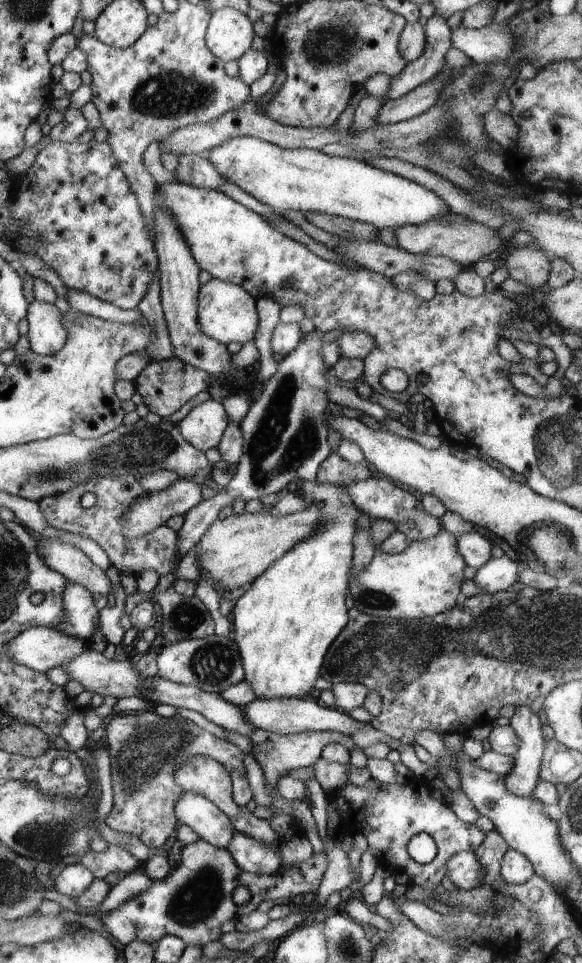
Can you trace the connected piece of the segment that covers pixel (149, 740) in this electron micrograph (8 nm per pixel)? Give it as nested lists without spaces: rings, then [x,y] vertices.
[[[154,710],[134,716],[113,713],[105,719],[103,727],[106,729],[103,741],[108,744],[114,790],[114,806],[105,823],[114,831],[138,838],[150,849],[165,851],[176,839],[179,821],[175,807],[185,791],[176,783],[175,773],[192,758],[209,757],[223,766],[230,774],[237,796],[235,802],[239,806],[246,807],[253,799],[242,763],[244,752],[178,714],[163,718]]]

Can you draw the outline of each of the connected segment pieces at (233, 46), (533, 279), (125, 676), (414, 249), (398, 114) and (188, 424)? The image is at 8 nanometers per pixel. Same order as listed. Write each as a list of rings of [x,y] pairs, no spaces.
[[[231,7],[212,12],[205,42],[213,56],[225,64],[238,61],[252,46],[255,38],[252,20]]]
[[[533,244],[516,247],[506,258],[504,265],[510,277],[529,286],[532,291],[545,290],[549,278],[550,257]]]
[[[88,648],[83,654],[67,659],[61,664],[62,669],[68,675],[69,681],[75,680],[84,686],[86,691],[100,695],[103,698],[112,696],[116,699],[136,696],[143,697],[147,692],[148,681],[142,681],[134,669],[134,666],[124,661],[106,659],[102,653]]]
[[[453,213],[442,221],[429,221],[422,225],[405,225],[394,228],[398,247],[417,256],[444,256],[464,267],[472,268],[482,256],[496,250],[503,242],[495,230]]]
[[[435,77],[401,98],[388,99],[379,111],[378,123],[382,125],[398,123],[427,112],[437,104],[437,99],[444,88],[443,78]]]
[[[209,399],[196,406],[176,428],[188,444],[206,453],[220,443],[229,424],[228,414],[220,400]]]

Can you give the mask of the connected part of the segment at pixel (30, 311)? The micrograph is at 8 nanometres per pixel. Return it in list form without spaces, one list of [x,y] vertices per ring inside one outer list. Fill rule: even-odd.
[[[34,300],[27,309],[28,343],[31,350],[40,357],[52,357],[66,344],[63,315],[55,305]]]

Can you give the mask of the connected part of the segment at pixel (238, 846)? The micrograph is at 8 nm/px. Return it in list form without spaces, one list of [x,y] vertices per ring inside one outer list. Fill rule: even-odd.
[[[236,830],[228,850],[243,872],[270,875],[280,869],[281,856],[278,851]]]

